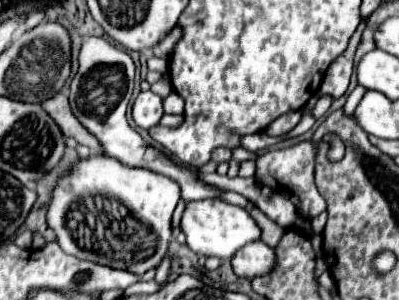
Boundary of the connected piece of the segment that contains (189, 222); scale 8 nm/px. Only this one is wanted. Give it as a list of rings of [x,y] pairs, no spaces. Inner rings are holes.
[[[198,200],[188,202],[182,220],[180,230],[186,234],[186,244],[192,252],[204,254],[204,256],[216,256],[230,260],[238,248],[252,240],[260,240],[260,228],[250,218],[250,214],[234,204],[228,204],[224,200]]]

